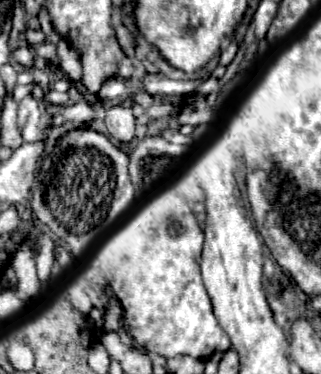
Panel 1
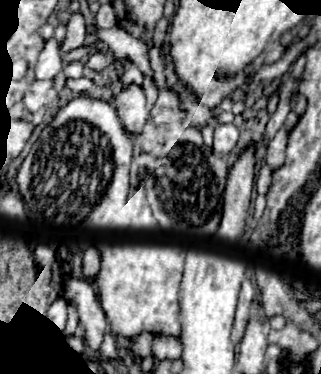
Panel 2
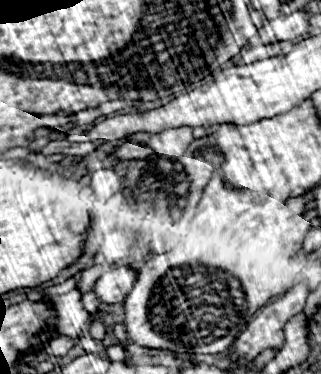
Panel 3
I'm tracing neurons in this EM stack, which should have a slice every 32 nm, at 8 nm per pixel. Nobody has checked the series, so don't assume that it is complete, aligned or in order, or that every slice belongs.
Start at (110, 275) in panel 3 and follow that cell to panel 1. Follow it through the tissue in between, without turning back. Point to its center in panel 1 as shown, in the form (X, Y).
(120, 122)

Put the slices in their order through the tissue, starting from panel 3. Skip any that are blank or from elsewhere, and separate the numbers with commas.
3, 2, 1

